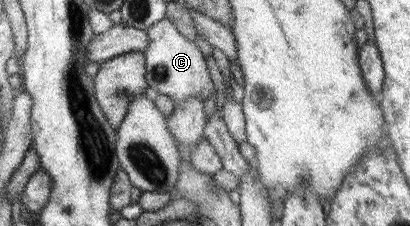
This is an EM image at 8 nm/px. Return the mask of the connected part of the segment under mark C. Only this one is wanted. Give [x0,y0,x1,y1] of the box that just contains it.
[143,19,214,104]

